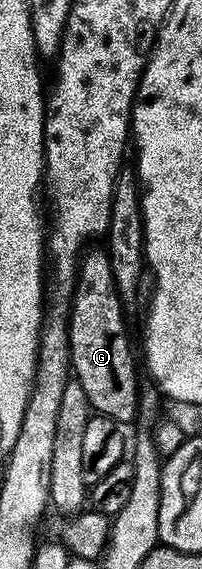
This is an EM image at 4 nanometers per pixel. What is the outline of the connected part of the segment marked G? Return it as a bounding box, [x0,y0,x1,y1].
[68,247,138,426]

